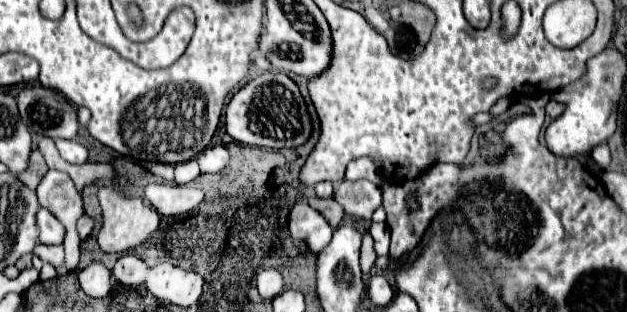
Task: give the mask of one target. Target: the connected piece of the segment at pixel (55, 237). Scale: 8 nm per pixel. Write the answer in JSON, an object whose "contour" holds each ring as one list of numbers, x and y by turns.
{"contour":[[40,208,36,212,36,226,38,226,38,242,42,242,42,244,62,244,64,228,48,210]]}

